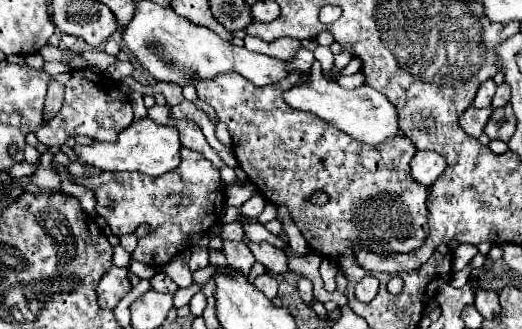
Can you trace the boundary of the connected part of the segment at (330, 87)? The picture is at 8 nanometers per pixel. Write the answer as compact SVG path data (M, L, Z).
M319 63L313 65L313 75L309 75L307 85L295 85L287 89L283 93L283 99L291 107L311 111L321 119L327 119L329 123L333 123L337 129L369 145L383 143L385 139L399 133L397 113L393 111L393 105L389 103L389 99L385 99L385 95L381 95L369 85L361 85L357 89L343 89L337 81L329 81L327 77L323 77Z

